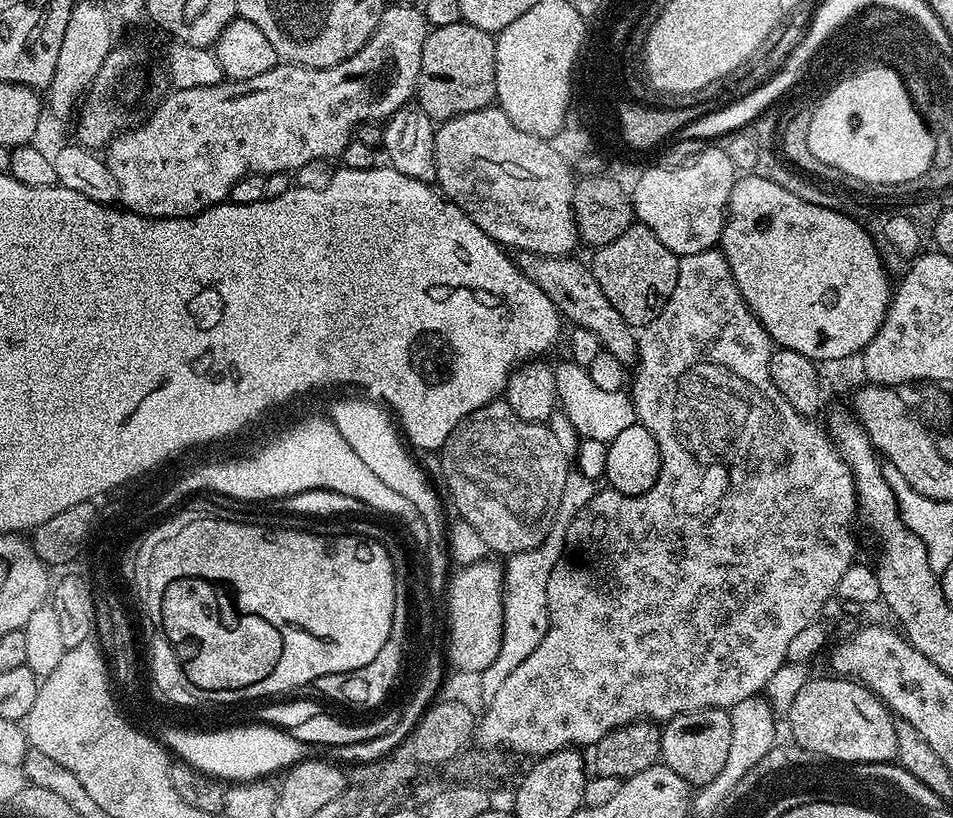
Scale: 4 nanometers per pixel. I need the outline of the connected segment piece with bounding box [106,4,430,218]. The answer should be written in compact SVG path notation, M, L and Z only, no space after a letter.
M396 4L385 7L380 14L380 25L376 27L372 37L350 58L338 62L329 68L307 68L301 64L277 62L273 68L266 70L266 74L258 74L249 80L228 80L214 86L198 86L197 88L178 88L169 91L169 96L153 110L148 121L138 130L132 128L128 136L116 134L106 145L108 158L106 165L108 173L114 178L118 189L118 200L127 211L136 212L140 216L199 216L200 213L216 204L225 203L231 197L234 182L247 176L259 176L268 172L292 172L295 168L304 168L315 160L324 160L327 156L339 157L340 152L349 140L353 139L357 128L369 122L384 122L409 101L413 99L416 90L416 79L420 73L422 62L422 46L428 37L430 25L426 22L423 11L419 7L411 8L408 4Z

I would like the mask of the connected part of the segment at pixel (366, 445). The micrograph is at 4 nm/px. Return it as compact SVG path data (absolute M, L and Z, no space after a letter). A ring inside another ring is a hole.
M363 399L338 401L333 406L332 412L330 411L332 425L336 427L338 434L342 434L342 438L346 438L350 450L354 450L354 454L358 454L358 458L362 458L362 462L366 462L366 466L370 466L370 470L374 470L378 479L386 482L386 486L390 486L390 490L402 494L402 498L406 498L410 502L410 506L414 506L414 510L420 515L420 520L426 522L428 531L427 571L435 584L443 585L446 573L449 571L450 560L446 555L446 520L444 524L444 512L440 509L440 500L436 497L435 490L428 485L423 470L416 465L415 458L411 456L413 453L406 447L393 417L375 399Z

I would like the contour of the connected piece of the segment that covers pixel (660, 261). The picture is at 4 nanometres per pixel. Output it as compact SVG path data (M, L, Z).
M632 223L625 232L618 234L618 238L614 238L614 242L595 249L591 255L590 267L598 286L602 286L602 294L610 298L610 306L614 306L614 310L618 310L618 314L622 314L624 321L631 324L633 329L640 330L644 325L654 322L666 302L670 302L674 286L678 286L680 257L674 255L666 246L662 246L662 242L658 242L658 234L654 234L654 230L650 230L645 224Z

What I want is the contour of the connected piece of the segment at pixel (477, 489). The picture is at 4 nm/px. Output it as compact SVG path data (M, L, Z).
M497 398L483 404L450 430L444 447L439 449L440 472L448 487L448 496L456 507L455 515L470 522L473 533L483 542L485 549L503 554L515 554L535 548L538 543L536 531L540 519L549 511L558 489L564 483L566 458L558 446L558 438L549 430L547 423L535 424L514 414L503 399Z

